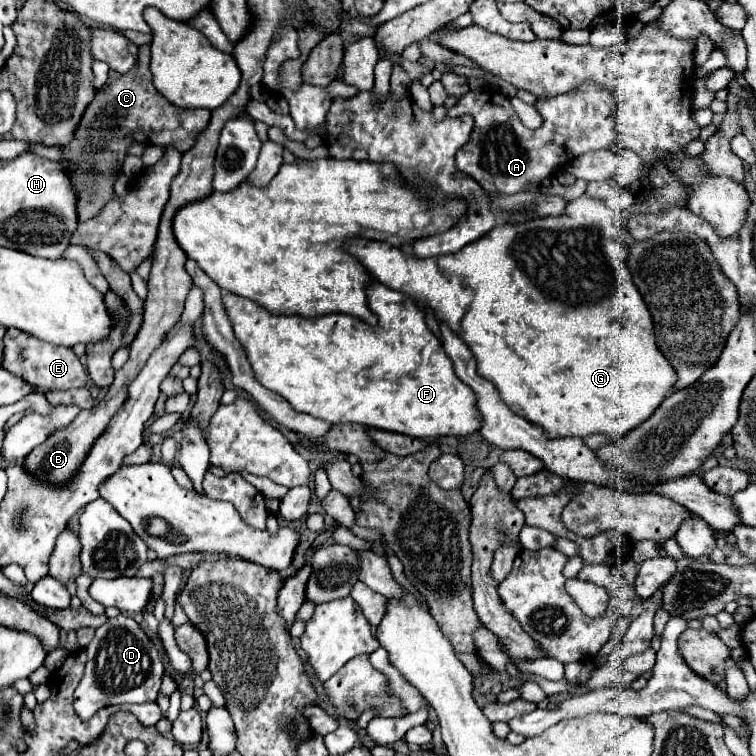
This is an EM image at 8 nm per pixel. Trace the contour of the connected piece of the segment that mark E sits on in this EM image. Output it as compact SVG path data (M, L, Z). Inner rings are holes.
M7 329L5 333L5 349L3 349L3 363L1 367L9 373L29 381L37 393L49 393L55 389L71 389L71 387L85 387L87 371L81 365L79 357L73 353L71 347L53 347L41 339L33 339L33 335L25 335L17 329Z

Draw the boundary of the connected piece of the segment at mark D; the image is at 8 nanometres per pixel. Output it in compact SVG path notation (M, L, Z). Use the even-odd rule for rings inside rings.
M119 615L101 625L89 643L87 665L81 685L75 689L75 711L81 719L91 719L101 707L115 703L153 703L163 679L163 659L157 645L127 615Z

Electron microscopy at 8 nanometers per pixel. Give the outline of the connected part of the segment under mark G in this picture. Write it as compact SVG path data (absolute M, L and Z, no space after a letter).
M587 195L569 201L567 211L557 217L535 217L519 223L505 223L493 227L485 239L479 239L477 243L469 243L469 247L457 251L457 255L437 255L437 259L417 259L415 255L403 253L399 247L393 247L389 243L373 241L373 239L357 239L351 237L345 241L345 251L359 259L363 267L371 273L373 279L379 283L401 291L415 299L419 305L431 309L437 317L439 323L445 323L447 327L453 327L457 335L467 343L467 347L473 351L477 359L477 373L491 381L499 395L501 401L519 417L541 425L549 437L581 437L581 435L591 435L591 433L609 433L609 435L625 435L637 425L641 425L659 405L661 401L669 395L673 381L677 379L673 367L667 363L667 359L661 355L661 351L655 345L655 335L653 335L653 321L647 311L646 303L643 303L637 287L633 285L633 279L629 275L627 259L629 259L629 247L619 239L619 227L617 227L617 213L613 213L609 207L605 207L601 201L591 199Z

